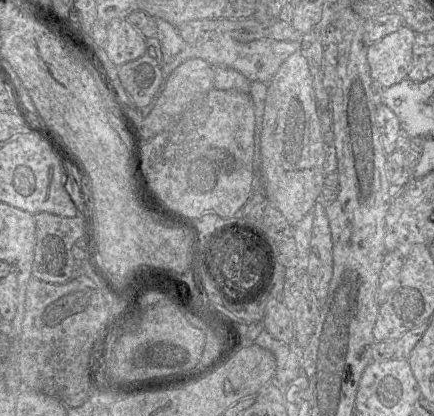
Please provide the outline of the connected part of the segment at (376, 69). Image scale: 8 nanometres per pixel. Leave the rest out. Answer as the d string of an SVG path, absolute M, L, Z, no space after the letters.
M407 26L386 35L367 48L372 78L388 88L408 77L417 33Z

